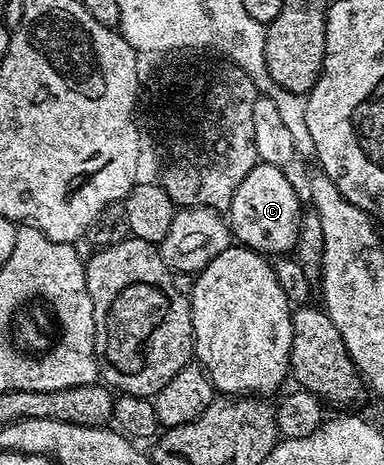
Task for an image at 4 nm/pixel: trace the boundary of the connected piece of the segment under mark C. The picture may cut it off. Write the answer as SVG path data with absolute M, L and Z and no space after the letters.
M258 163L250 175L238 183L238 191L234 191L234 199L226 211L226 220L233 238L243 248L261 255L291 254L295 250L302 204L291 179L284 173L281 166Z

